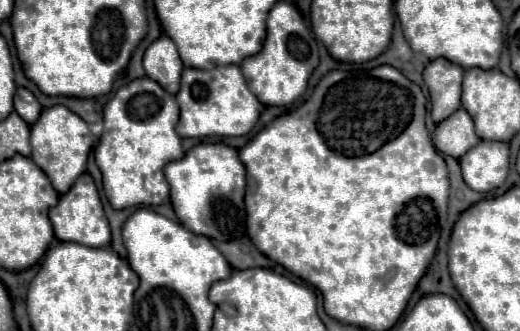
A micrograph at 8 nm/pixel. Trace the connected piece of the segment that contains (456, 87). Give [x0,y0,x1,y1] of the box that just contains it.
[423,58,463,122]

